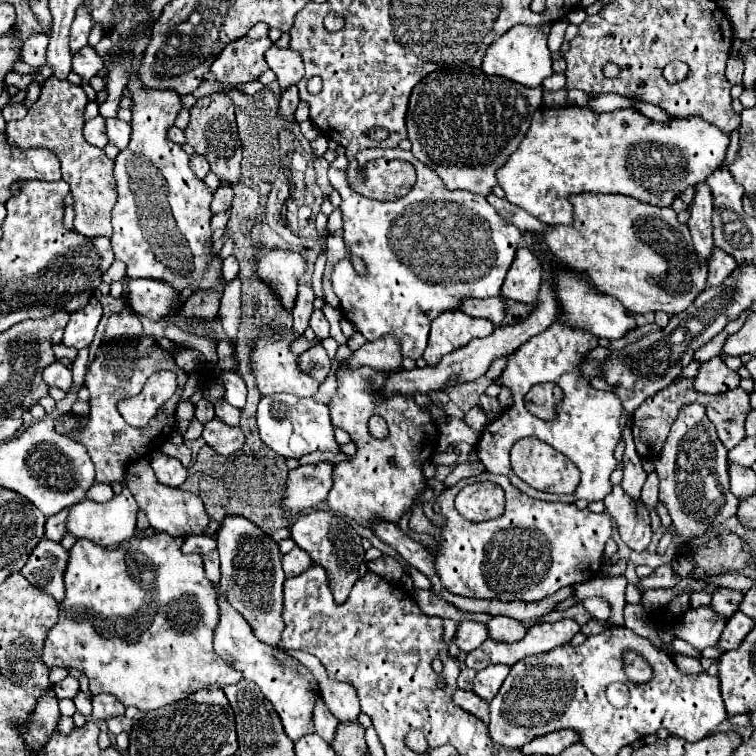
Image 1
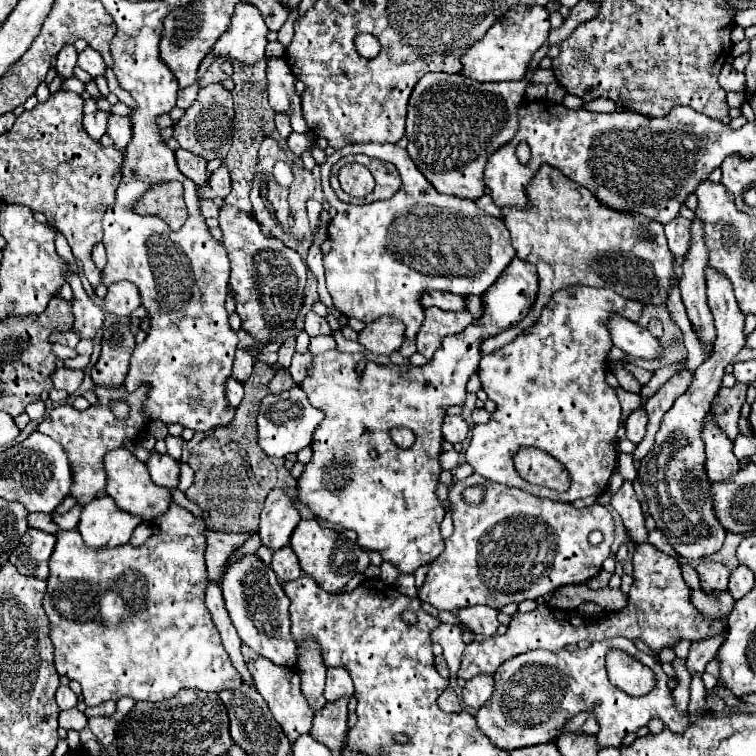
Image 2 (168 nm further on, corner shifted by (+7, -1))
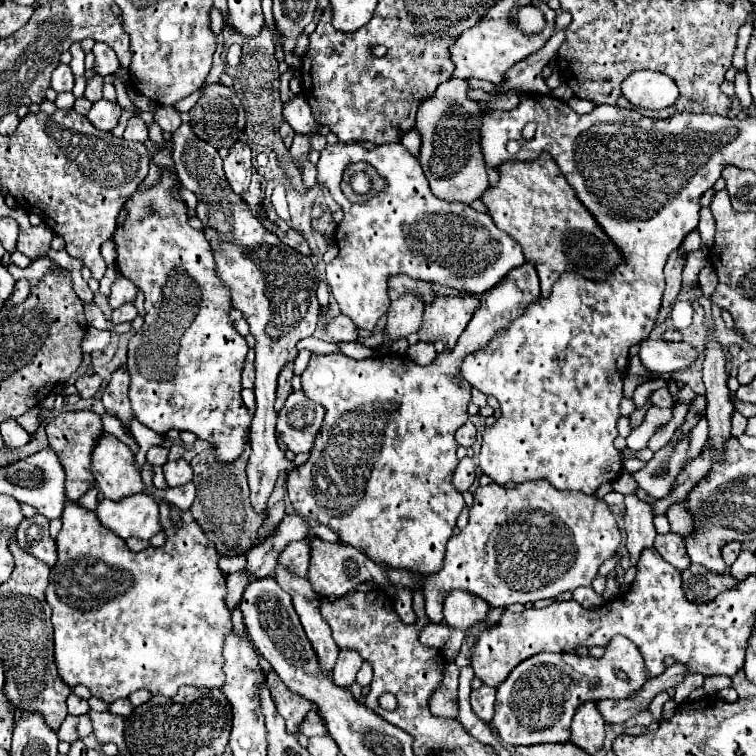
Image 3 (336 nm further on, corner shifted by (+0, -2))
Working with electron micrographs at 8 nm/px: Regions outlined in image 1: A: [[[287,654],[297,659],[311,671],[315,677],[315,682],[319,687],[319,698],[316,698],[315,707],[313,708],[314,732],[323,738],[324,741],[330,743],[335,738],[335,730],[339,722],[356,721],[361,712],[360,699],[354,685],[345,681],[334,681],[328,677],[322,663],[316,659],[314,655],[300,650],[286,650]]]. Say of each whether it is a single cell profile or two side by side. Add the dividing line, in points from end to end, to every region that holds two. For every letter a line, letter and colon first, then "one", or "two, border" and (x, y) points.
A: two, border (320, 695), (326, 707), (339, 721)

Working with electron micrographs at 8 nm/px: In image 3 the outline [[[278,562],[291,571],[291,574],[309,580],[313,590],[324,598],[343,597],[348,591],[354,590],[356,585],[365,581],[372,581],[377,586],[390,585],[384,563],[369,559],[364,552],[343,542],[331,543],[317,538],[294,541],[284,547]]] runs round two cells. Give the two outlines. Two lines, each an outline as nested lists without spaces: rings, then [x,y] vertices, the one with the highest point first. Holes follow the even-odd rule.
[[[308,538],[301,539],[286,545],[279,555],[278,562],[291,571],[291,574],[306,578],[310,565],[310,555],[311,546]]]
[[[317,538],[310,539],[309,543],[311,555],[306,579],[311,583],[313,590],[324,598],[343,597],[348,591],[354,590],[356,585],[365,581],[372,581],[377,586],[390,585],[385,564],[369,559],[364,552],[358,551],[355,547],[343,542],[331,543]]]

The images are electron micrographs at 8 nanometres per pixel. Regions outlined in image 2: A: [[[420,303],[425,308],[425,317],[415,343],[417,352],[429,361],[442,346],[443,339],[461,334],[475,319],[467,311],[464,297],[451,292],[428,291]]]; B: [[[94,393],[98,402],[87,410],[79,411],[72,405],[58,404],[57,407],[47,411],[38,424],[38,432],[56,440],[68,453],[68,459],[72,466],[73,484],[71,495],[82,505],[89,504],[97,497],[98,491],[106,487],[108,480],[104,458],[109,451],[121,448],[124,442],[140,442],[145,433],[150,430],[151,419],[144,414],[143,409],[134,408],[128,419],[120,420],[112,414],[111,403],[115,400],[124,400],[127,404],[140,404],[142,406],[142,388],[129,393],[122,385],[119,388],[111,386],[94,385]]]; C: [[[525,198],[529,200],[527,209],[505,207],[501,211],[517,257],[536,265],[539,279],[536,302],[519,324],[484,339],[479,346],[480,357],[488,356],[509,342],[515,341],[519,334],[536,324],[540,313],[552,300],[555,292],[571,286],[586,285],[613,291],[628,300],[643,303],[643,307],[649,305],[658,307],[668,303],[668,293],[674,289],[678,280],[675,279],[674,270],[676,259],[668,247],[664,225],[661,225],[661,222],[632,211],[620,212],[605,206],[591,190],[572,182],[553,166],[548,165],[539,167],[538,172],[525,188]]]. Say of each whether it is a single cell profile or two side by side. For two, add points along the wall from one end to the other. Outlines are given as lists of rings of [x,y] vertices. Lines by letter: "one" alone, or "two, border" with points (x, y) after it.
A: two, border (425, 309), (433, 305), (449, 311), (466, 310)
B: one
C: one

